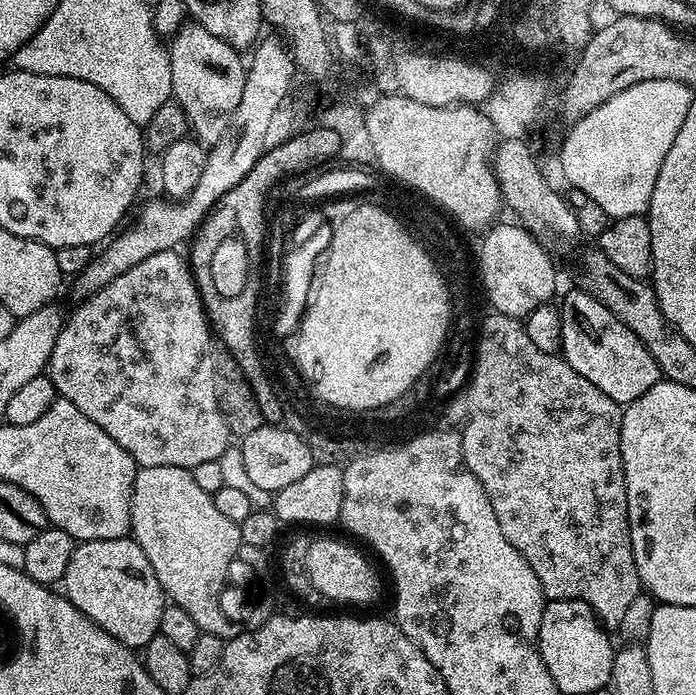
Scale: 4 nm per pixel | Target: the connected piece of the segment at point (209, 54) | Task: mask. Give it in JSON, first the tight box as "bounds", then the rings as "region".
{"bounds":[168,22,246,146],"region":[[[186,22],[171,37],[168,57],[172,94],[182,110],[186,110],[195,139],[205,146],[217,144],[227,134],[232,115],[242,99],[246,64],[240,61],[240,56],[237,49],[195,22]]]}

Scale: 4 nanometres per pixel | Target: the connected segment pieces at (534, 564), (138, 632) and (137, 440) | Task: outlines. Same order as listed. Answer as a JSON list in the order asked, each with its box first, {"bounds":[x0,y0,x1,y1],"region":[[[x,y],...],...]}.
[{"bounds":[461,317,642,629],"region":[[[492,317],[485,325],[484,337],[479,372],[466,401],[468,416],[462,420],[467,431],[461,450],[464,466],[482,482],[506,542],[530,562],[530,570],[538,574],[545,597],[586,602],[605,629],[619,629],[630,602],[642,592],[628,529],[620,449],[624,417],[621,405],[602,394],[594,382],[586,382],[563,355],[538,350],[517,317]]]},{"bounds":[62,539,166,650],"region":[[[135,539],[86,540],[77,543],[76,549],[70,554],[70,566],[66,566],[62,592],[75,608],[86,614],[86,618],[90,618],[98,627],[106,630],[106,634],[110,634],[127,648],[142,650],[160,631],[166,597],[154,574],[154,566],[150,566],[146,554],[136,545]]]},{"bounds":[46,251,230,469],"region":[[[179,251],[159,252],[146,262],[138,262],[130,270],[118,274],[114,282],[110,282],[102,290],[98,290],[93,296],[87,297],[69,315],[64,321],[64,327],[61,328],[58,338],[54,342],[54,350],[48,359],[46,375],[52,379],[56,387],[56,395],[59,399],[74,402],[94,426],[102,426],[130,458],[140,468],[149,468],[150,466],[178,466],[179,468],[194,469],[202,462],[219,460],[220,455],[230,447],[230,433],[223,415],[219,410],[219,402],[215,394],[215,352],[217,345],[214,343],[213,333],[210,331],[208,315],[204,313],[204,304],[200,301],[200,292],[196,288],[196,280],[192,277],[191,267],[183,255],[179,256]]]}]

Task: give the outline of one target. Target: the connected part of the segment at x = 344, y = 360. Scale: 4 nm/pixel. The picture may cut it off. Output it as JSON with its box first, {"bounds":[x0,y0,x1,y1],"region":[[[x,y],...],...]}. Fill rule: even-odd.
{"bounds":[291,204,448,408],"region":[[[348,204],[336,217],[330,221],[332,236],[327,242],[327,247],[316,258],[310,284],[308,304],[305,306],[304,316],[300,320],[294,335],[291,337],[292,360],[300,367],[299,375],[308,384],[313,384],[320,396],[328,396],[331,404],[352,404],[352,408],[364,408],[364,404],[384,404],[384,400],[392,400],[396,392],[404,392],[408,384],[412,384],[412,376],[432,360],[432,352],[436,352],[436,344],[440,344],[440,336],[444,336],[444,316],[448,316],[448,304],[444,300],[444,288],[440,288],[440,280],[436,272],[432,272],[432,264],[424,260],[420,248],[396,228],[395,215],[376,204]]]}

